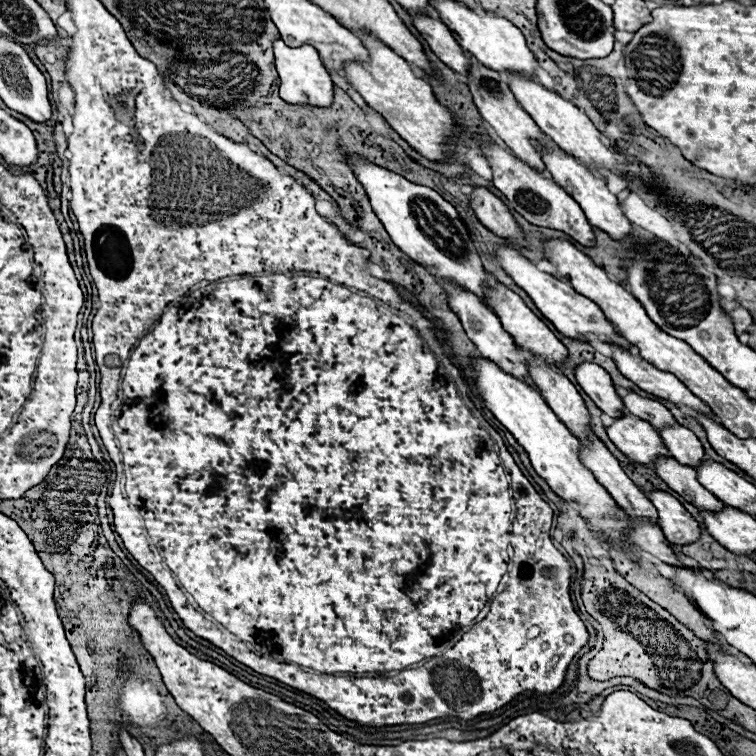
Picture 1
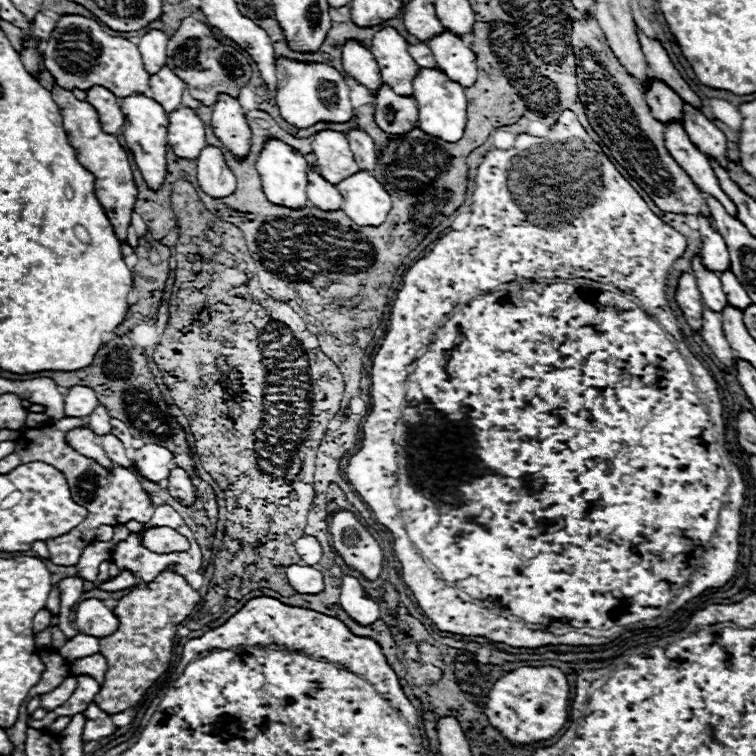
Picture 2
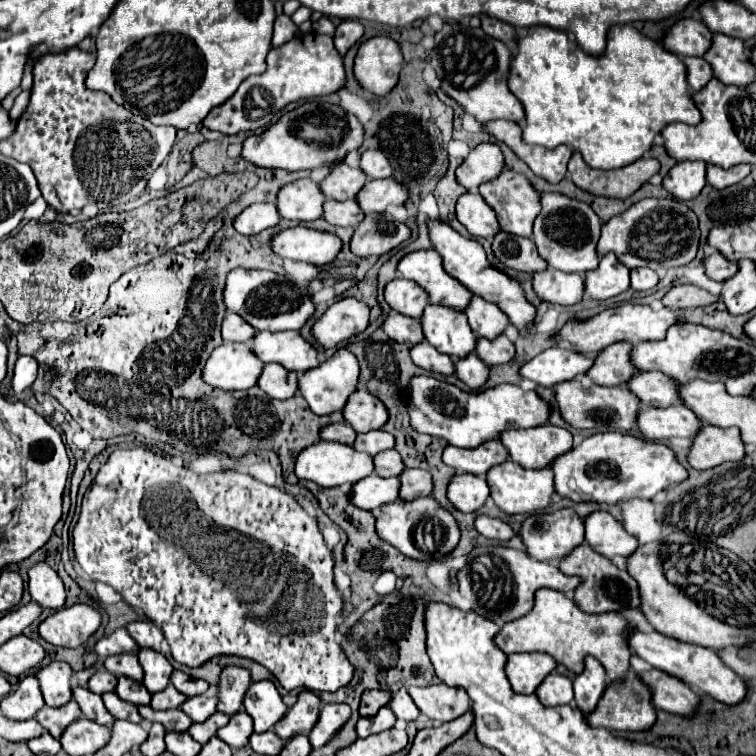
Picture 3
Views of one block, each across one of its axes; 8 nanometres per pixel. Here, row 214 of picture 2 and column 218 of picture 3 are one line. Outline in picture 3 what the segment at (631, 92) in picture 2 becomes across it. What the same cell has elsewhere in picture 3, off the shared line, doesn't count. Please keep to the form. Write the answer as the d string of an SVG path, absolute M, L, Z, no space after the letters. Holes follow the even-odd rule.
M224 668L220 676L220 702L218 712L224 712L228 716L234 716L236 712L244 710L244 692L250 684L250 672L244 668Z

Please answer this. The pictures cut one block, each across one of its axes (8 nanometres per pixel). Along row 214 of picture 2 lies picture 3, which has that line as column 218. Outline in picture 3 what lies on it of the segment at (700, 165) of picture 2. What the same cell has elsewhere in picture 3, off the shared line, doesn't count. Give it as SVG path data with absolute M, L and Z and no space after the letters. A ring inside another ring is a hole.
M238 712L230 718L230 722L218 730L218 738L222 738L234 750L248 746L248 736L254 732L252 718L246 712Z

